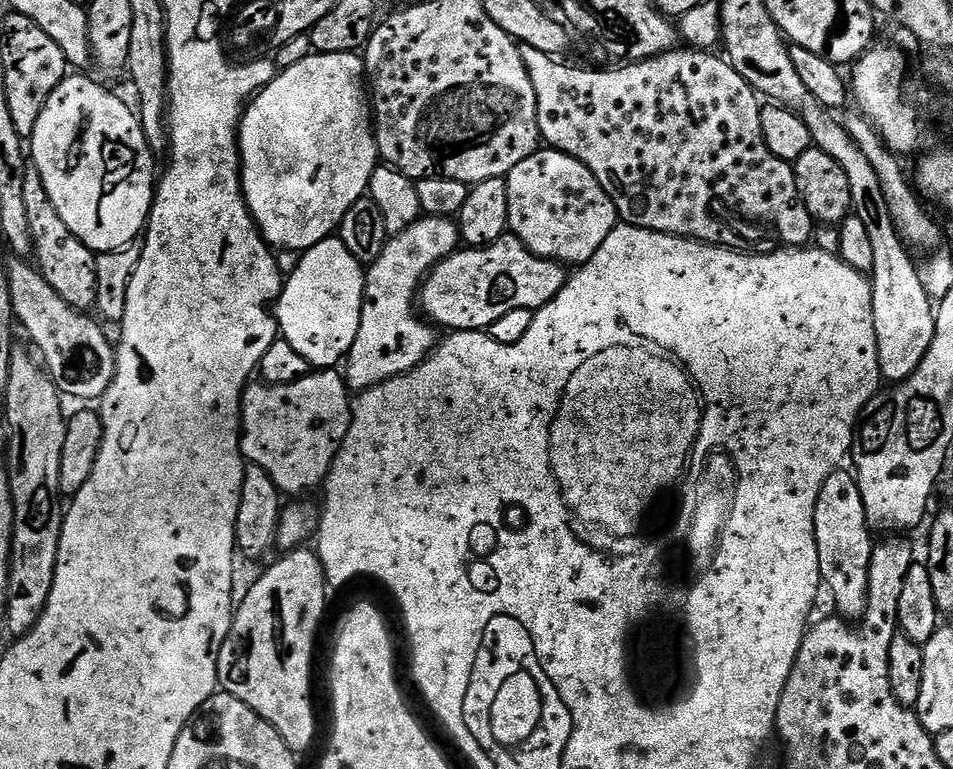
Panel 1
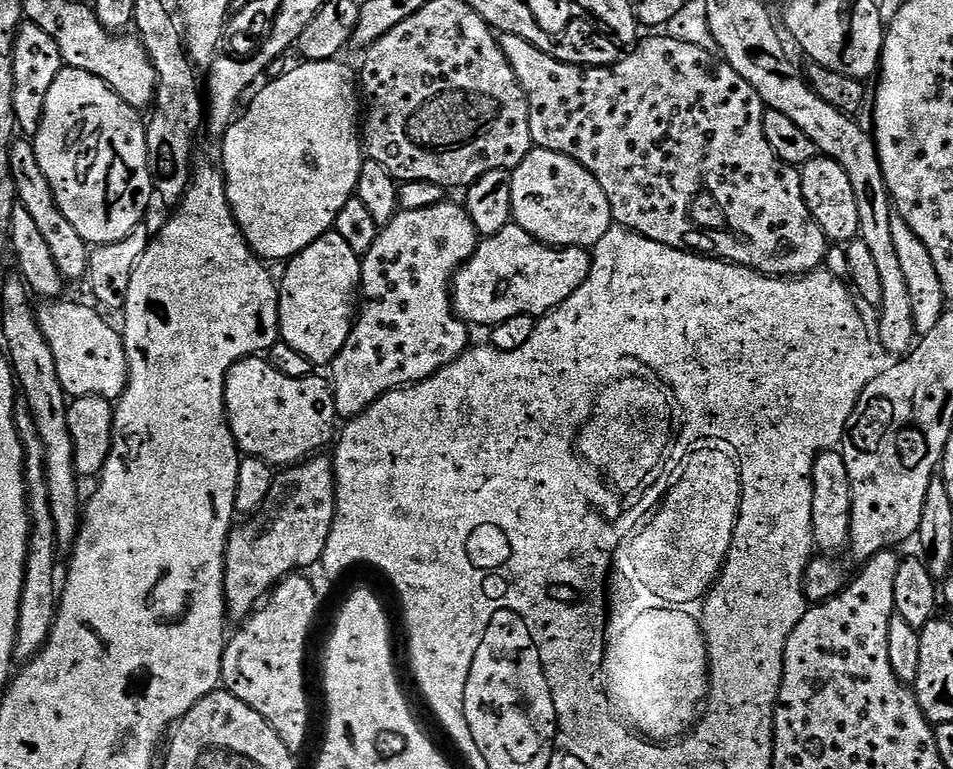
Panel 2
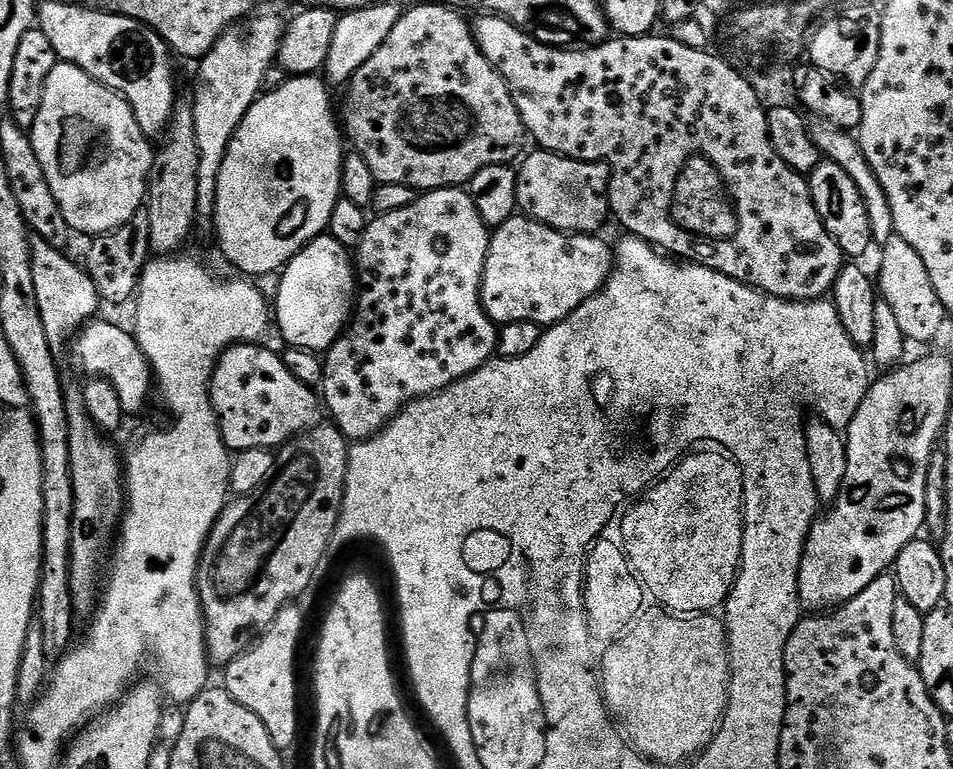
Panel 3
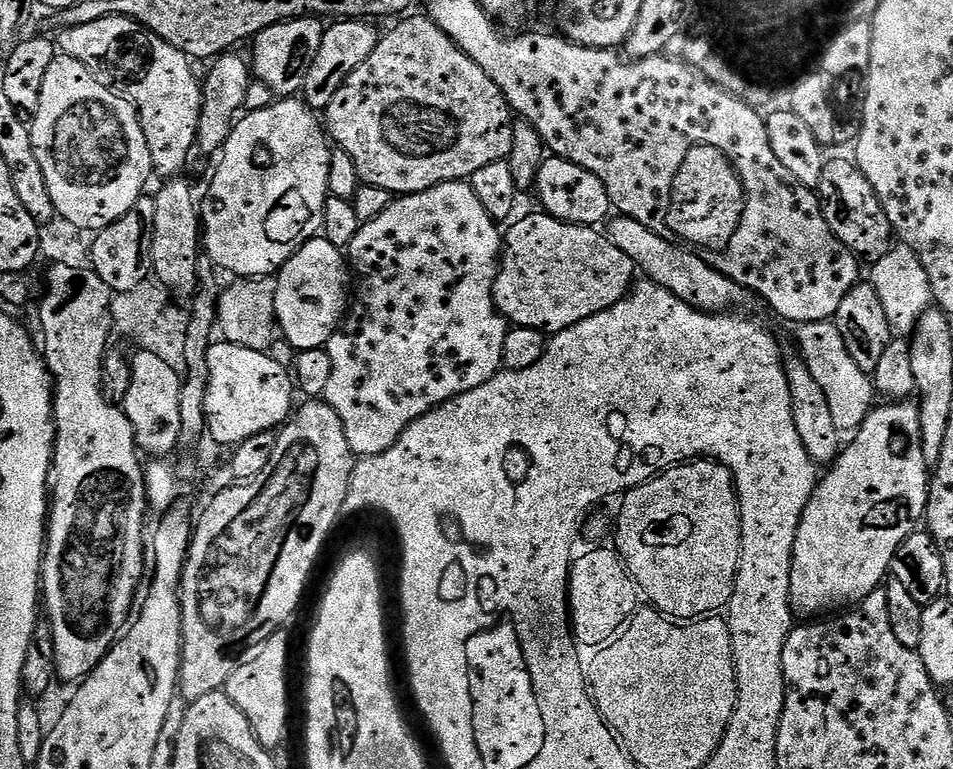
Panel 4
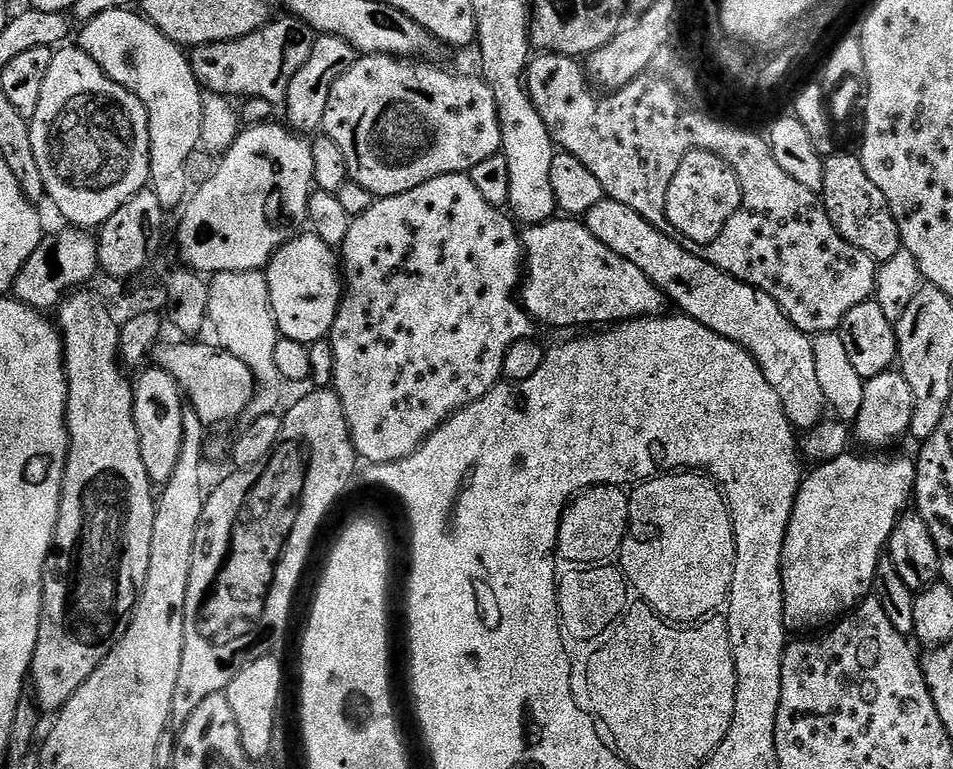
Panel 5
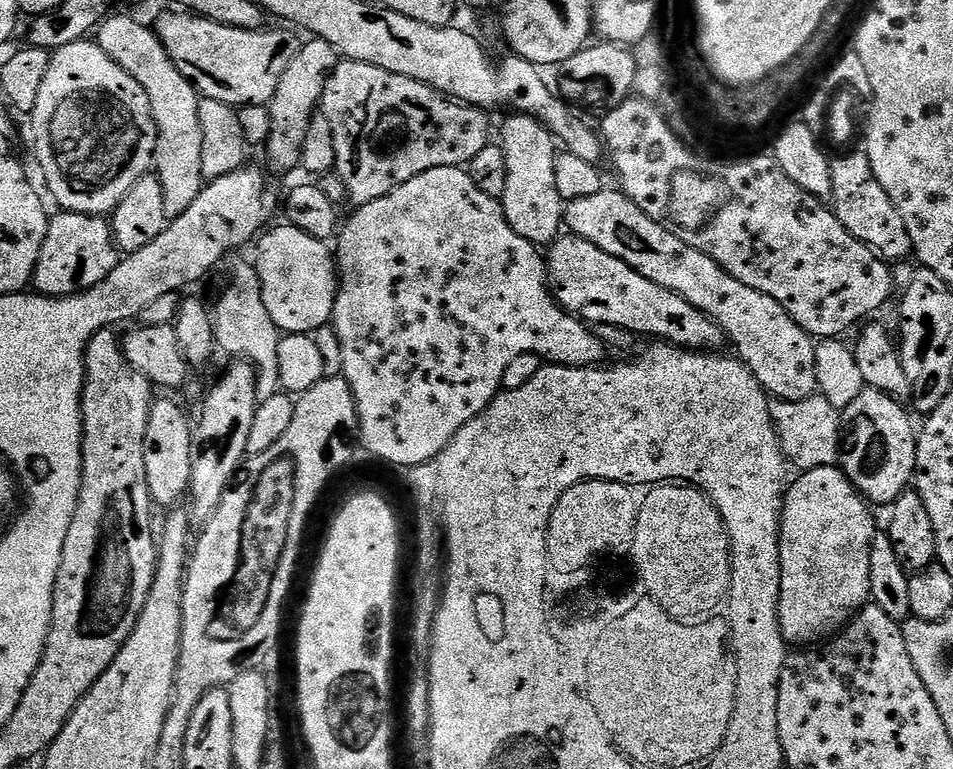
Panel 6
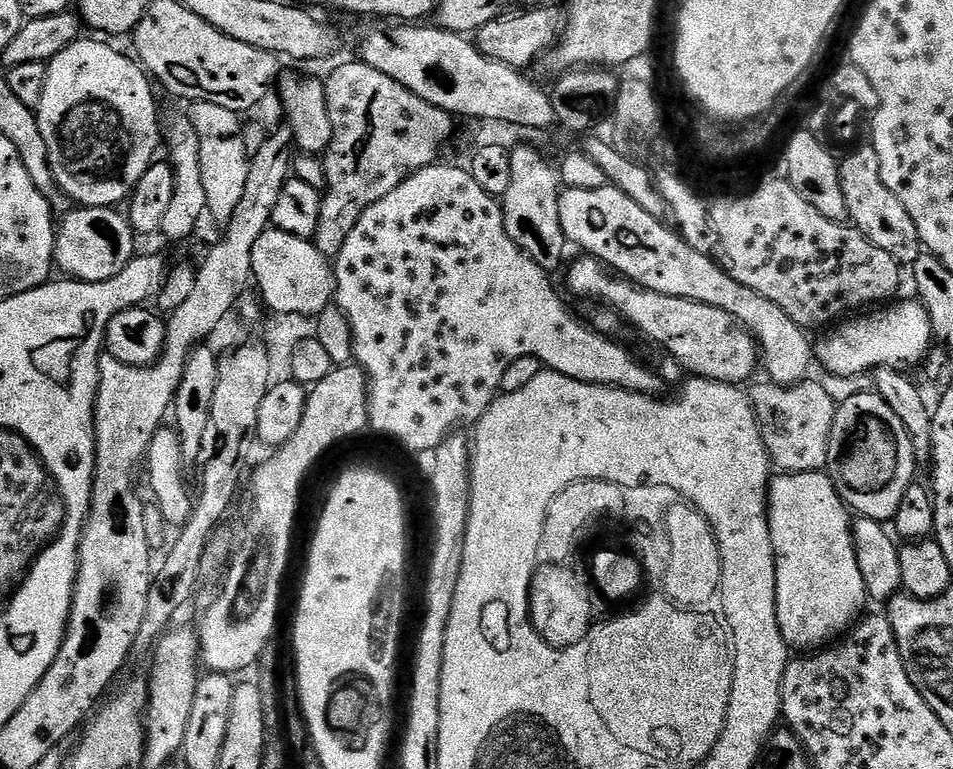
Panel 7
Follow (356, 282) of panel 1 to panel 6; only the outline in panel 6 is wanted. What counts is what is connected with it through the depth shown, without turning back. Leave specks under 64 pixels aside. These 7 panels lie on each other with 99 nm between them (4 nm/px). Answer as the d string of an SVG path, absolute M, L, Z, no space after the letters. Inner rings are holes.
M289 224L267 229L257 241L254 265L261 279L263 300L270 318L283 333L315 333L332 319L339 291L333 251L322 240Z

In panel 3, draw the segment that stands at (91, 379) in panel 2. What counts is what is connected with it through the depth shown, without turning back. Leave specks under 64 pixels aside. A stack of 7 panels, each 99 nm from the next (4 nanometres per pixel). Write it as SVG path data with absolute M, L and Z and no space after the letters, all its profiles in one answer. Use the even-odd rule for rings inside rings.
M108 318L100 319L93 319L79 329L70 352L76 355L77 362L92 375L92 378L107 381L117 391L125 415L132 416L145 406L151 392L153 395L152 366L142 354L135 335L127 327L120 328Z

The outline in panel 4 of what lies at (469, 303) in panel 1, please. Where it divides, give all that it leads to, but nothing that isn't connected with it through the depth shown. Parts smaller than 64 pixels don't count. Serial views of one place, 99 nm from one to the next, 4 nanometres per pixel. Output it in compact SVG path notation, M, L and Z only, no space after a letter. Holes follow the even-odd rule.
M535 210L529 216L513 219L502 236L500 266L496 269L496 281L492 297L496 310L509 325L521 328L530 326L545 334L555 334L614 307L626 295L634 283L634 265L603 231L587 224L568 224L549 216L543 210Z

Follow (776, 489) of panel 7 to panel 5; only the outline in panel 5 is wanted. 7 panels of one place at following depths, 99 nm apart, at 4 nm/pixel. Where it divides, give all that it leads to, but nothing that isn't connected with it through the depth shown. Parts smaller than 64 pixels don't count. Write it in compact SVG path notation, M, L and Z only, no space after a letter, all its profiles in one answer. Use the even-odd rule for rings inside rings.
M845 454L832 461L817 463L812 469L809 476L807 473L801 479L790 526L786 530L786 542L782 546L780 573L784 591L784 627L791 631L793 628L796 634L807 633L804 632L807 628L823 629L869 599L890 534L913 499L916 478L915 459L907 460L904 456L894 456L884 463L866 456Z

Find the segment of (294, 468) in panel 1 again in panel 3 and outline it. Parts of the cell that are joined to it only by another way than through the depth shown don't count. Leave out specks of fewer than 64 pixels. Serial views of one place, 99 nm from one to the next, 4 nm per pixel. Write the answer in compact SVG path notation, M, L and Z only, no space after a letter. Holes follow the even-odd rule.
M234 344L216 361L210 389L212 408L220 423L224 444L233 453L251 448L279 449L301 432L308 431L322 416L321 397L298 382L298 378L286 370L283 359L264 347Z

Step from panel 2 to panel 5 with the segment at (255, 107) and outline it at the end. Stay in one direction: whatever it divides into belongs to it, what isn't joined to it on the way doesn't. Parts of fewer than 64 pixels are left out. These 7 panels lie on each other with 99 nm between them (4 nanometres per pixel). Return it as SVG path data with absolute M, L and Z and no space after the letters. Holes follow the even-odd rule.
M269 122L267 124L254 124L245 127L239 133L236 141L225 152L217 166L216 173L201 186L200 189L191 193L190 199L183 205L182 213L184 217L180 220L180 233L177 234L176 240L180 243L180 256L185 265L194 272L201 274L215 274L224 271L254 271L263 269L268 264L272 256L288 240L297 235L308 224L308 203L314 191L314 154L312 153L311 143L301 133L293 132L291 128L283 123Z

